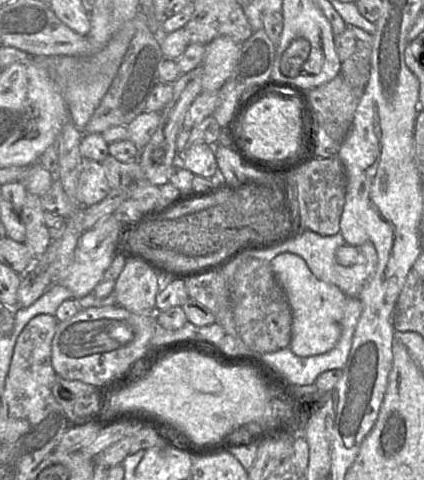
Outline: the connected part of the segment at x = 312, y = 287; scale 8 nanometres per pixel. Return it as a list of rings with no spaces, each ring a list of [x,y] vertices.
[[[278,254],[271,261],[271,268],[291,307],[293,321],[289,348],[292,352],[307,357],[333,349],[341,335],[341,321],[349,297],[335,285],[317,278],[297,254]]]

